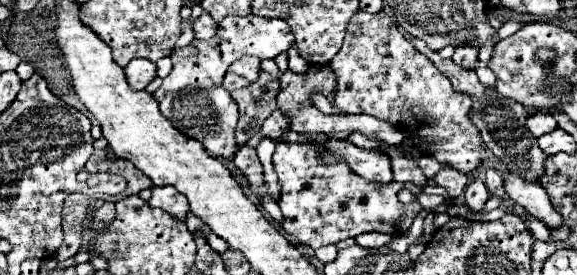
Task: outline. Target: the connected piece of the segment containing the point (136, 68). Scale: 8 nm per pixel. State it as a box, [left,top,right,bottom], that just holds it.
[126,60,156,90]

